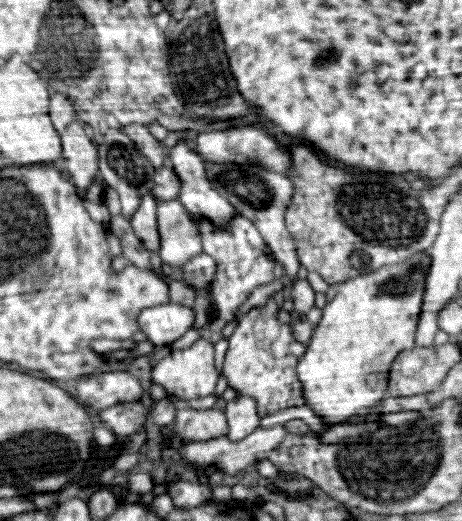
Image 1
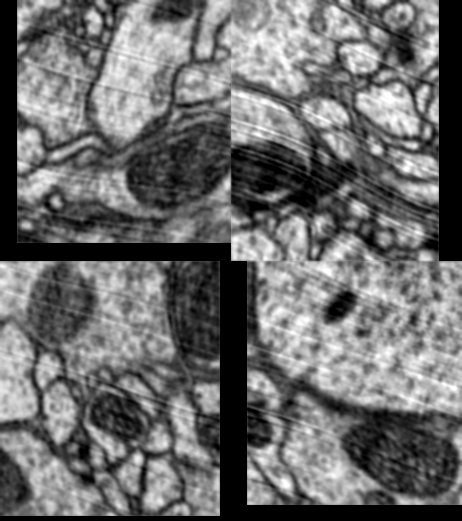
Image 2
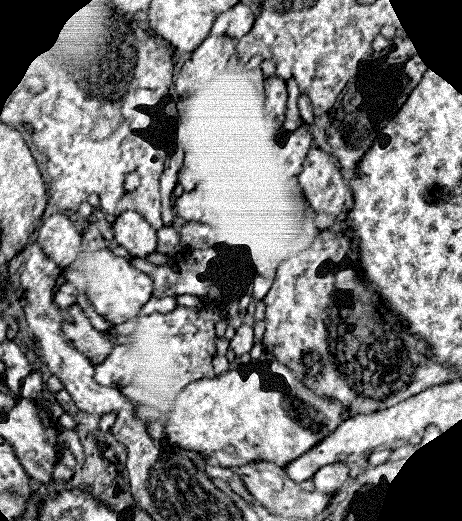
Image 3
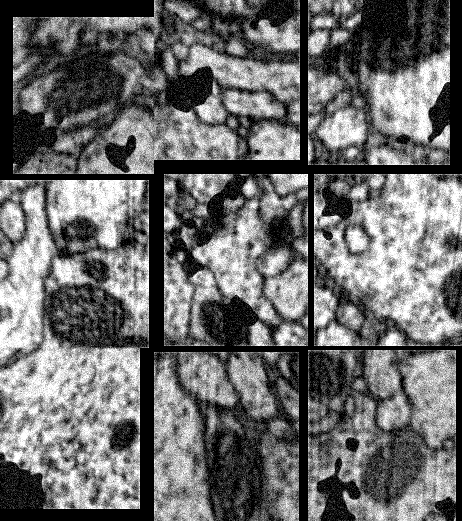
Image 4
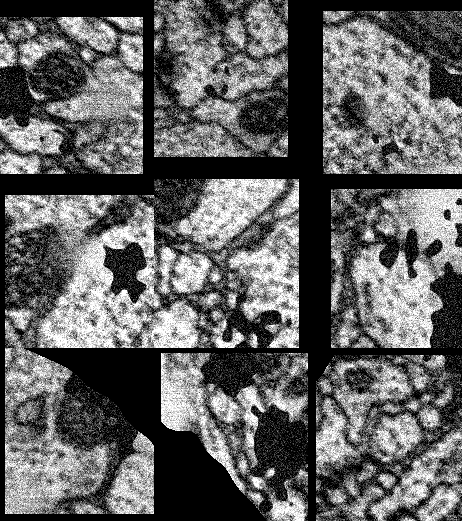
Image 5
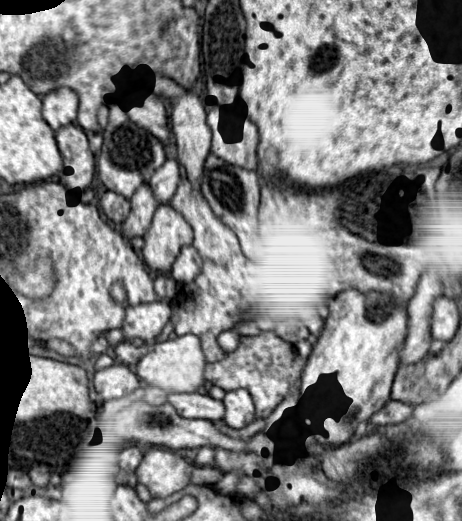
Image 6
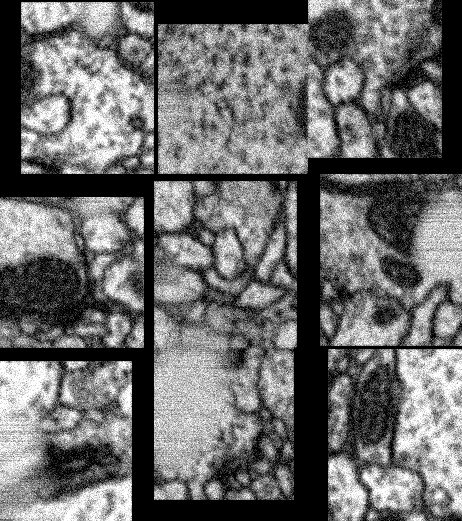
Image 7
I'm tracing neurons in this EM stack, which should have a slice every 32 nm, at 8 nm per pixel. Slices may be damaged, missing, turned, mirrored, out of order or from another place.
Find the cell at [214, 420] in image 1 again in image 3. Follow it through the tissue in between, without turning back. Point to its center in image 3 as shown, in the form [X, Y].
[81, 333]

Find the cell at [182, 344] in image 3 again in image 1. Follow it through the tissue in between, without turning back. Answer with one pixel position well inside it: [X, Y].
[258, 356]

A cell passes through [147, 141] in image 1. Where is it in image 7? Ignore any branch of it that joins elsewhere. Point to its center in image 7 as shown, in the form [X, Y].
[426, 99]

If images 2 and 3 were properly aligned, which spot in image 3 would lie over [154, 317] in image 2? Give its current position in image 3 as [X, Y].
[338, 69]

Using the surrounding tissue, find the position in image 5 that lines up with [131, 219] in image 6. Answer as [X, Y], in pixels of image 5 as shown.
[2, 36]

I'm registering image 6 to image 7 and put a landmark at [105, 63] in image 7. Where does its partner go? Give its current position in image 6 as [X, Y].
[88, 220]

